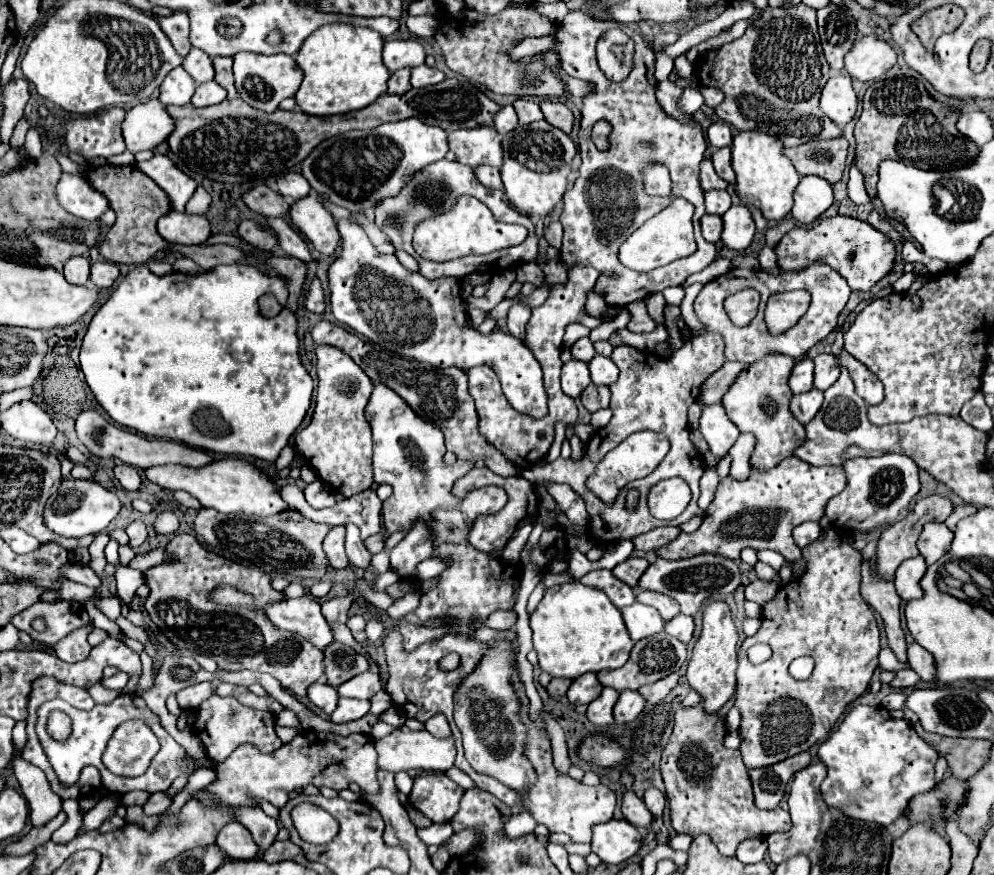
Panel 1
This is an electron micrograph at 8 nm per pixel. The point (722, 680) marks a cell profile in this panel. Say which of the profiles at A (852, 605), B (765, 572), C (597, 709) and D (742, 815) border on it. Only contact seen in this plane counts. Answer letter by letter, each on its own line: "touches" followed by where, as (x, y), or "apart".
A: touches (737, 666)
B: apart
C: apart
D: touches (705, 710)

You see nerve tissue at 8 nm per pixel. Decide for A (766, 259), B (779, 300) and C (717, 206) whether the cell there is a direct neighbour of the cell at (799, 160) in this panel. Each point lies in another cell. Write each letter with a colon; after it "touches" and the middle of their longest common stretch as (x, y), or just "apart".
A: apart
B: apart
C: apart

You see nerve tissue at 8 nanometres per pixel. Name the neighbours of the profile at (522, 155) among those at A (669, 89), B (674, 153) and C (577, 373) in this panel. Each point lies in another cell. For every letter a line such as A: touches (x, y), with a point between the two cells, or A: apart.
A: apart
B: touches (565, 191)
C: apart

